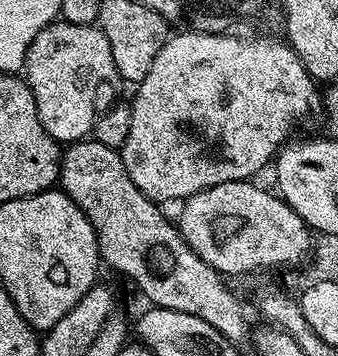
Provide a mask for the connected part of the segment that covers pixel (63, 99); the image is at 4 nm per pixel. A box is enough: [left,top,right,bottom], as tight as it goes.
[23,19,117,142]

